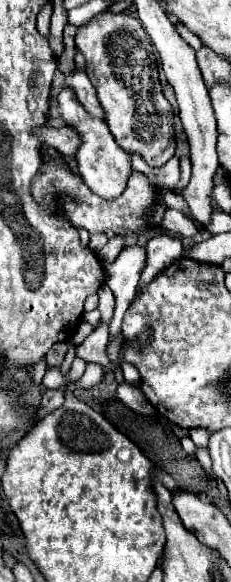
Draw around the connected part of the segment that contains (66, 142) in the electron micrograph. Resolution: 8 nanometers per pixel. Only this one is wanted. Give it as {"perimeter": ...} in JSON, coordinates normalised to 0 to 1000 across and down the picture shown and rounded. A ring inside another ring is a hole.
{"perimeter":[[[156,216],[139,227],[190,251],[242,254],[277,268],[320,268],[329,258],[338,258],[338,247],[346,247],[329,227],[312,220],[294,220],[294,216],[268,216],[268,220]]]}

